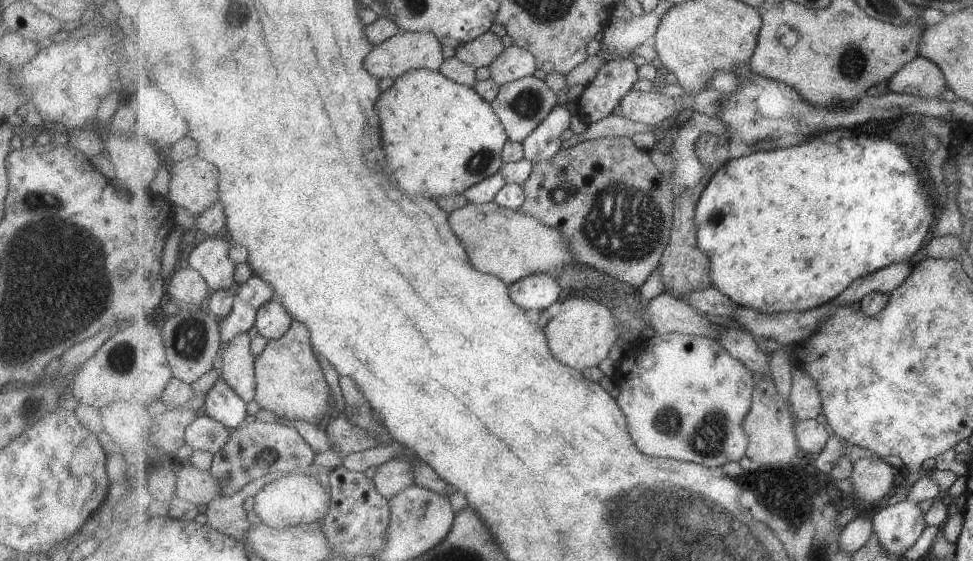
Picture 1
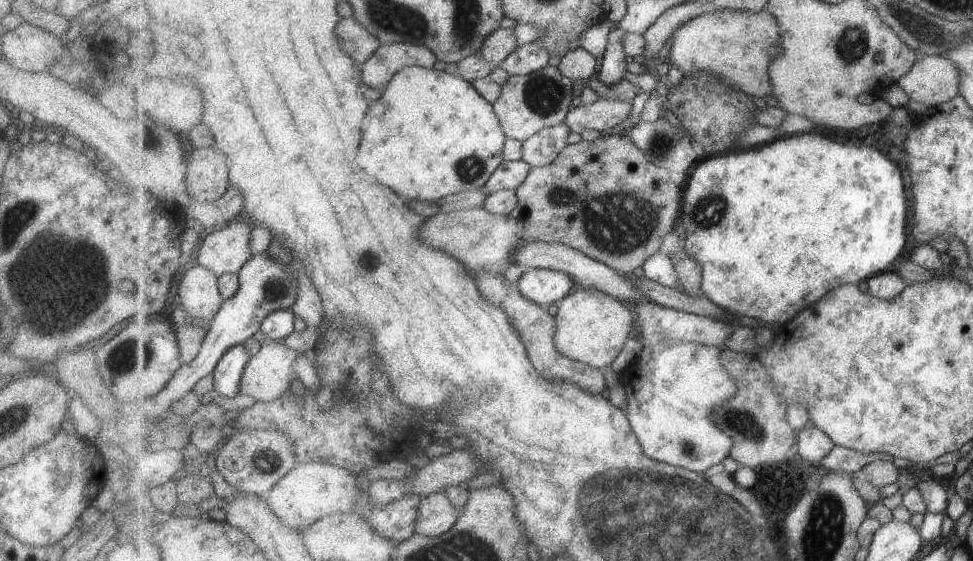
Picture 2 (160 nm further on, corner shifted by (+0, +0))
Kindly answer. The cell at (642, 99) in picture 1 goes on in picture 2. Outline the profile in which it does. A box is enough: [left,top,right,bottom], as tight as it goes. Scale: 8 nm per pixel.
[564,98,632,134]

